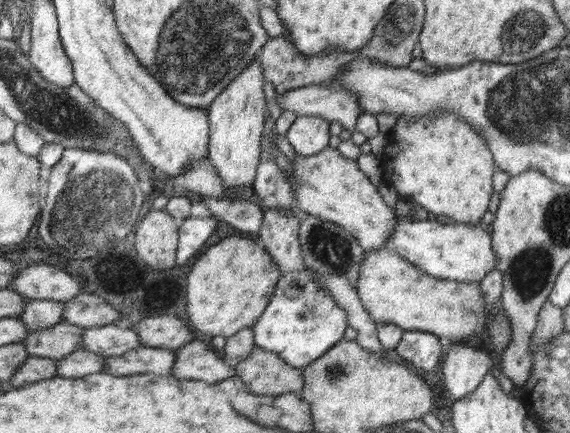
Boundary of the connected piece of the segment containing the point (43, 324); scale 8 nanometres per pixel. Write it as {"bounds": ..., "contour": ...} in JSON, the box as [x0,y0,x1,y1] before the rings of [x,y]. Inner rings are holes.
{"bounds":[18,300,64,331],"contour":[[[25,300],[18,318],[24,322],[28,331],[45,330],[64,320],[64,306],[63,303],[53,300]]]}

